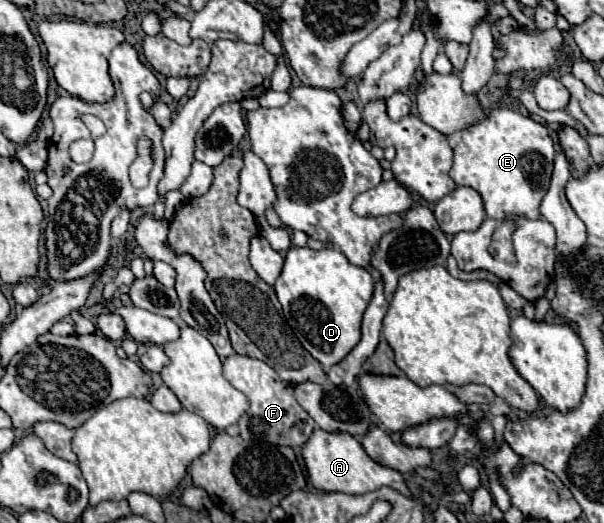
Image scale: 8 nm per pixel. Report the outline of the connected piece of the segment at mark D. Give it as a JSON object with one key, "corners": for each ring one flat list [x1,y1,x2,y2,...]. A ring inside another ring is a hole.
{"corners":[[291,246,285,264,275,280,275,292,283,306,285,320,293,328,303,348,329,368,337,364,361,338,361,318,373,294,373,276,351,264,343,252,335,248,311,250]]}

